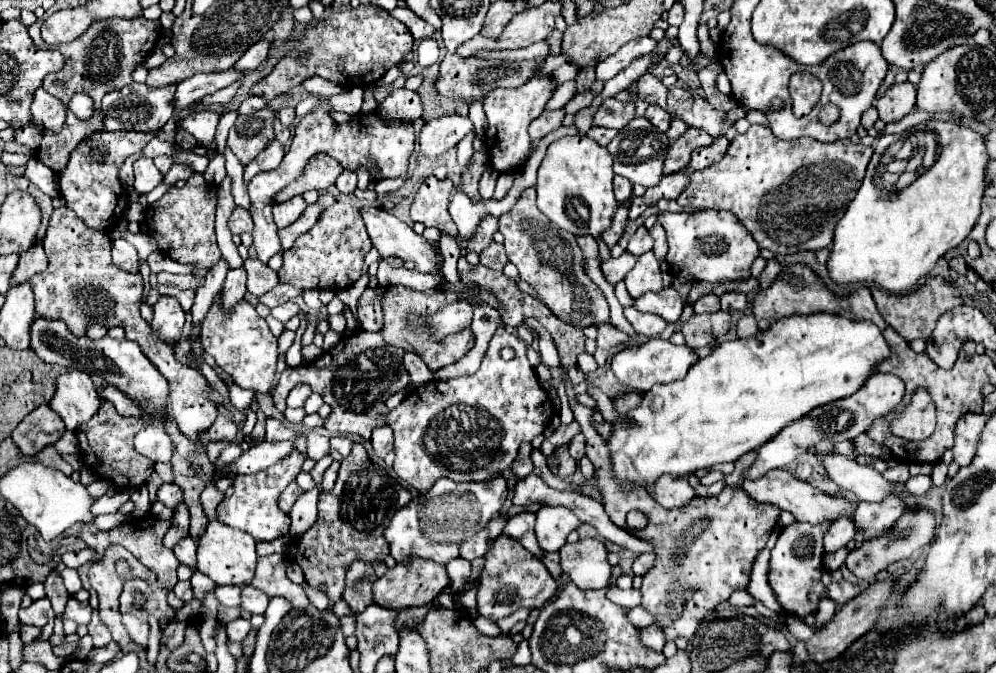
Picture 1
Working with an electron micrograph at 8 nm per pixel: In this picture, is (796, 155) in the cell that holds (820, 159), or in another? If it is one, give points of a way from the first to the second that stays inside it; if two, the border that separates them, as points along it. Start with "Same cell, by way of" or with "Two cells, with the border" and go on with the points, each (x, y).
Same cell, by way of (808, 151)

